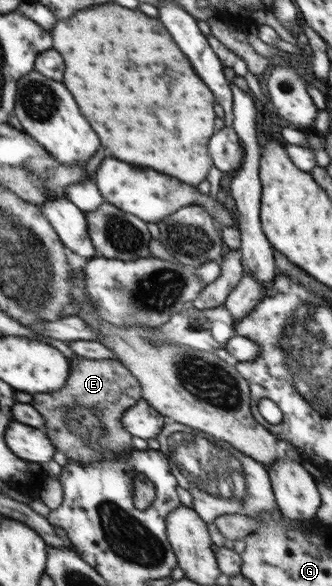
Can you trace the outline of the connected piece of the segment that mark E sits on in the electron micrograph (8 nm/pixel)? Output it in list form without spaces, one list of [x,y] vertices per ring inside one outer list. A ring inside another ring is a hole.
[[[77,356],[68,363],[70,373],[65,387],[55,392],[33,394],[31,404],[43,414],[45,432],[49,432],[57,450],[79,465],[127,456],[133,450],[133,442],[121,419],[124,412],[143,398],[140,381],[120,361]]]

